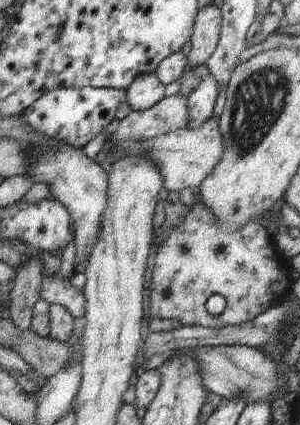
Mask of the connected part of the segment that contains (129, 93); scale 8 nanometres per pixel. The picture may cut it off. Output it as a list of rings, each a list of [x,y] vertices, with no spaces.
[[[154,73],[140,75],[126,89],[126,101],[131,109],[145,111],[165,98],[165,89]]]

